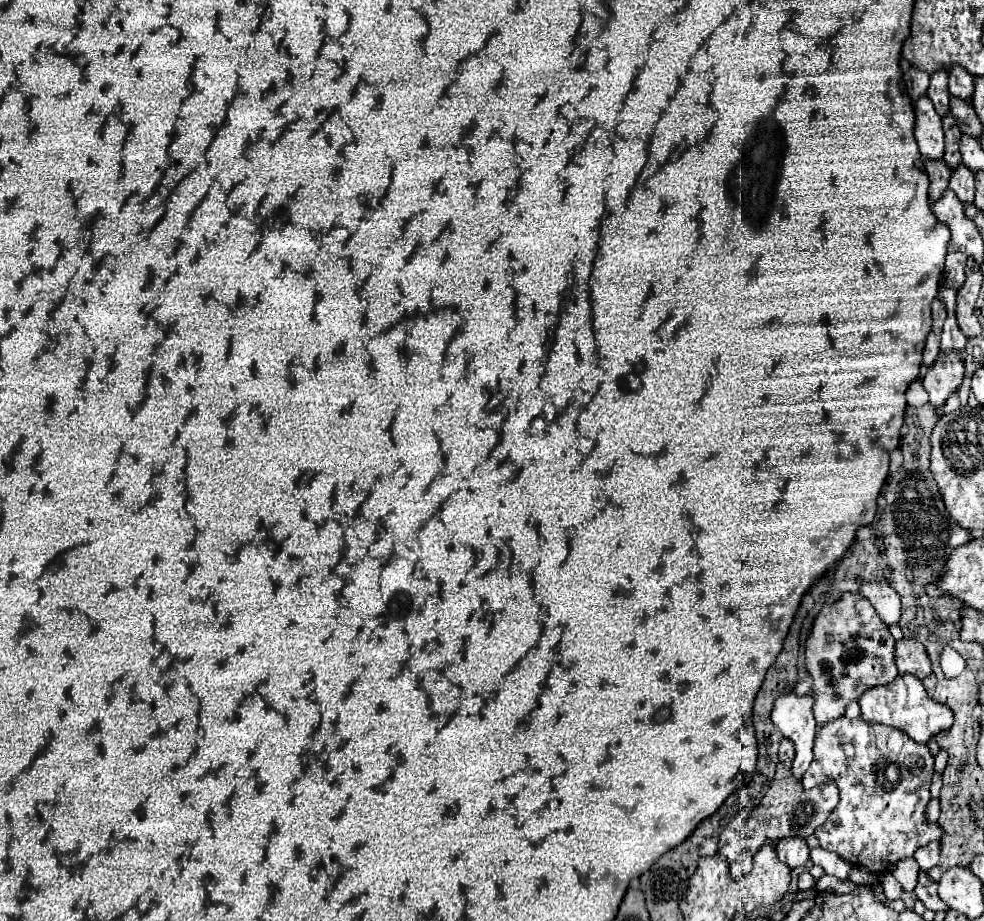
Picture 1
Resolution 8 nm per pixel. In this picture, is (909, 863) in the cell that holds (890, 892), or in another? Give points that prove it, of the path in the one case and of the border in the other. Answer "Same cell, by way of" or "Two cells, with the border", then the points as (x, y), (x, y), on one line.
Two cells, with the border (888, 871), (891, 872), (891, 874), (893, 874), (893, 876), (897, 879), (897, 882), (899, 882), (901, 888), (904, 891)

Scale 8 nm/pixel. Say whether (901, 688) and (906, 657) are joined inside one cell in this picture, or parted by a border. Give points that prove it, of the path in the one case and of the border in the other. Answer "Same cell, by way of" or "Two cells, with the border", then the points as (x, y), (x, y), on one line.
Two cells, with the border (898, 675), (910, 674), (913, 676), (917, 676), (917, 678), (920, 678), (922, 681)

